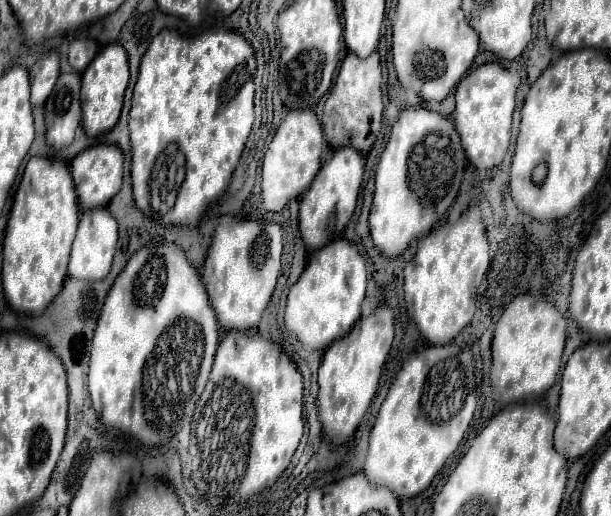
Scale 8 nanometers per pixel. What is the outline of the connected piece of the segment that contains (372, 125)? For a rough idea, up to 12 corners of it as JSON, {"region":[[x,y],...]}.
{"region":[[347,54],[323,108],[333,148],[367,154],[381,130],[381,62]]}

